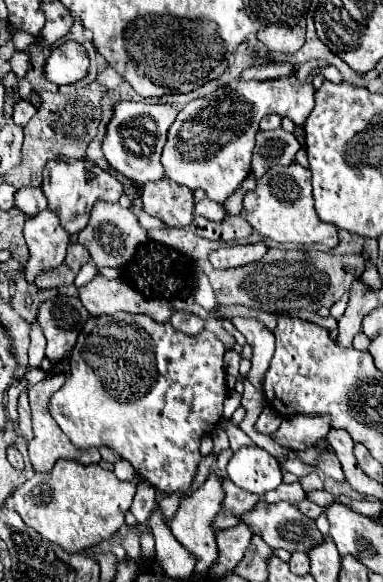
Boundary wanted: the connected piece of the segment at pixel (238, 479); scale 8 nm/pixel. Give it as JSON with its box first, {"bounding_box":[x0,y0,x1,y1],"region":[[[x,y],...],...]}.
{"bounding_box":[227,448,281,496],"region":[[[241,448],[233,454],[227,476],[243,490],[263,496],[281,484],[279,462],[263,448]]]}

